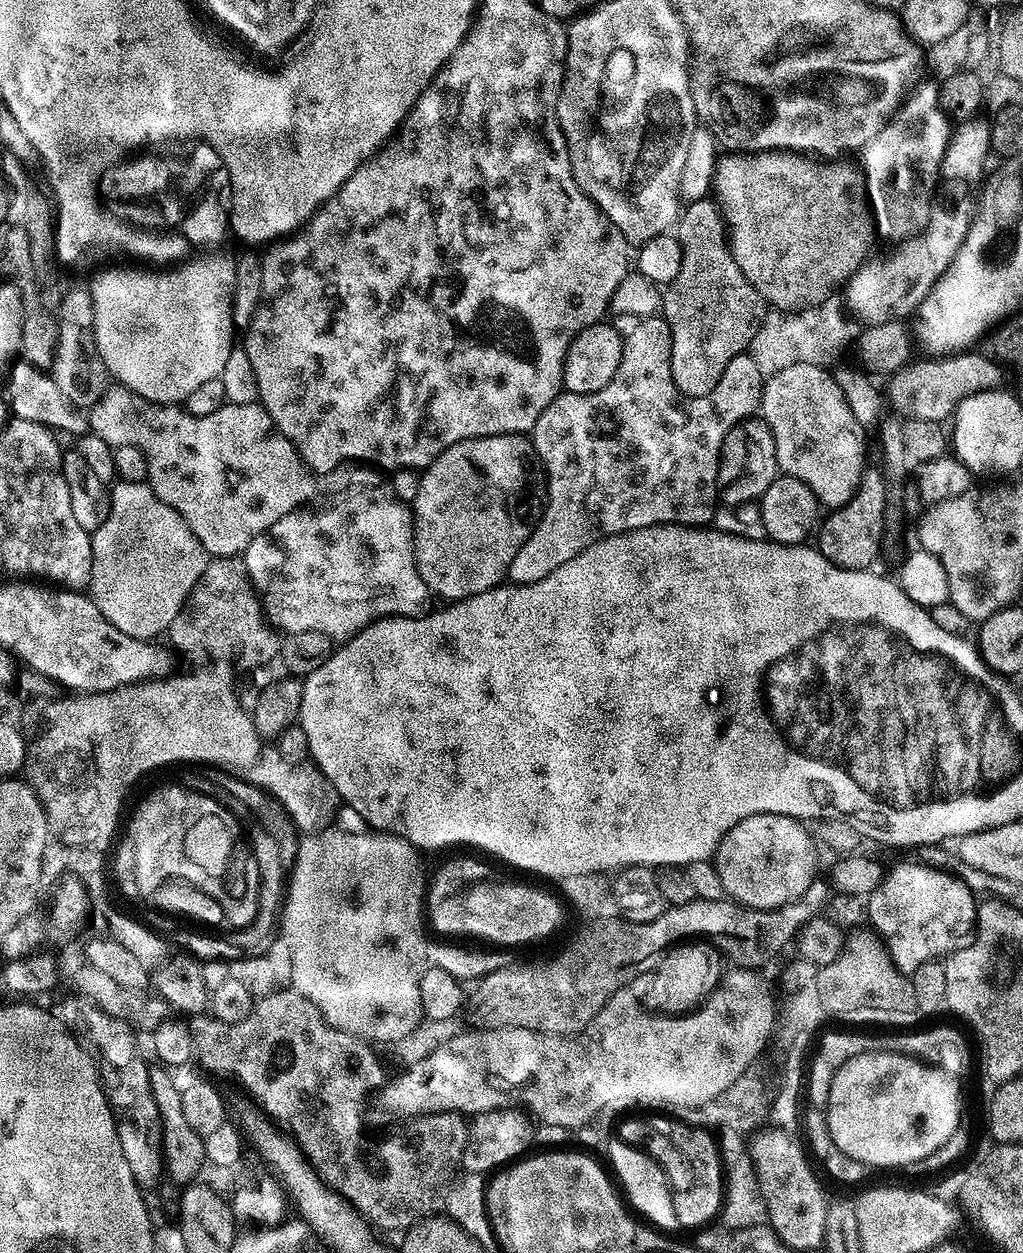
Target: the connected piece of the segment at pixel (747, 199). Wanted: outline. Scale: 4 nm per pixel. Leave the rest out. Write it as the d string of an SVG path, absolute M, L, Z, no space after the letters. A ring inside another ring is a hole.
M759 152L757 154L724 154L716 162L716 179L714 181L714 196L718 201L726 221L726 227L730 233L730 247L734 262L738 262L738 270L746 274L750 286L762 294L765 305L782 311L801 311L803 308L812 308L815 304L821 303L828 296L833 295L840 287L847 285L855 272L859 271L864 257L864 240L856 233L852 220L848 217L848 203L852 196L848 193L848 168L844 162L828 162L823 168L823 163L813 162L805 155L790 152Z

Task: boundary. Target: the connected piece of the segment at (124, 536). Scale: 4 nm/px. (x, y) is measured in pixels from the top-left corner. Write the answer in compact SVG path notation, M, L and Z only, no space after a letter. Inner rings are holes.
M120 480L110 488L108 517L92 538L92 582L90 595L98 610L122 634L134 640L155 641L163 637L178 618L186 598L194 590L198 578L206 570L209 555L194 538L190 526L166 502L162 502L147 483L135 484Z

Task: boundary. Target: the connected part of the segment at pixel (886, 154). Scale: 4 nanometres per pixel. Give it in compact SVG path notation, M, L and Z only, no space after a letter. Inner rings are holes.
M932 80L917 83L884 128L878 130L862 150L864 184L868 187L876 232L891 242L908 240L924 231L934 207L932 199L936 196L936 183L942 180L941 168L954 128L940 105L937 81Z

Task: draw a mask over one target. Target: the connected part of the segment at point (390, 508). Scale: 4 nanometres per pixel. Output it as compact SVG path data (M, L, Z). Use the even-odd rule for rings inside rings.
M341 466L336 468L330 473L330 480L332 480L332 485L329 486L328 492L321 491L319 495L315 497L307 506L296 509L295 512L286 514L286 518L278 518L278 522L274 522L274 526L270 526L268 532L263 532L258 534L258 538L254 538L250 542L250 546L247 550L242 553L242 559L246 570L248 571L248 576L252 579L252 587L256 589L256 595L260 598L260 607L264 609L265 617L269 624L272 625L273 629L279 630L281 633L287 634L290 632L301 632L302 630L318 630L322 634L326 634L334 642L343 642L349 640L351 636L357 636L360 631L364 629L368 624L373 624L376 620L382 620L386 616L422 616L429 611L430 608L430 593L426 582L422 582L422 578L418 574L418 566L416 565L416 547L412 544L412 514L409 505L401 504L398 500L394 499L392 495L391 487L386 483L380 476L381 473L377 471L375 467L372 466Z

